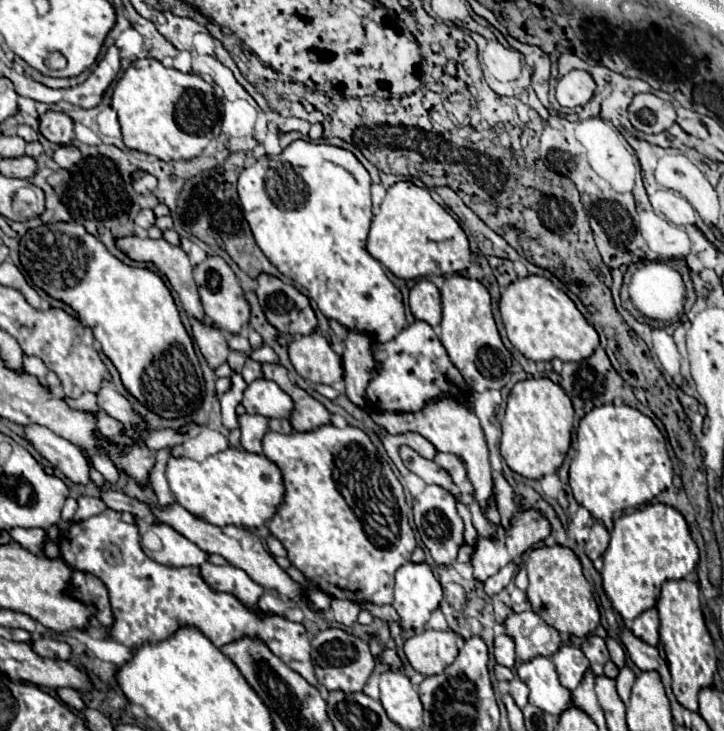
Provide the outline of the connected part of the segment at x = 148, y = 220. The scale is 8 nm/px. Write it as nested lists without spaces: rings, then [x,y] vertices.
[[[150,208],[140,210],[140,214],[136,216],[136,226],[140,226],[142,230],[148,230],[154,224],[154,212]]]

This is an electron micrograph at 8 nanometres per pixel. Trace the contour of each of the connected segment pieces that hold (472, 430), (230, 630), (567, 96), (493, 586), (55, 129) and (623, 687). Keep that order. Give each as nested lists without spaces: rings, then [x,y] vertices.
[[[440,396],[440,398],[428,400],[424,408],[418,412],[382,412],[382,414],[372,414],[372,418],[376,424],[384,426],[388,434],[416,432],[424,436],[426,440],[430,440],[438,452],[450,452],[450,454],[460,456],[468,468],[468,478],[474,486],[476,500],[486,510],[486,502],[492,494],[492,472],[490,472],[490,462],[488,462],[488,446],[486,446],[480,420],[476,418],[468,402],[460,402],[452,396]]]
[[[106,508],[98,516],[72,524],[68,532],[60,532],[58,546],[60,556],[64,562],[68,562],[68,566],[74,570],[90,572],[106,584],[114,614],[114,642],[134,650],[140,646],[140,642],[162,642],[164,638],[170,638],[180,626],[192,626],[200,630],[218,648],[242,636],[260,636],[276,656],[280,656],[308,684],[324,692],[312,670],[310,640],[302,624],[280,616],[258,614],[246,608],[232,594],[214,592],[202,580],[198,568],[172,568],[152,562],[152,558],[148,558],[140,546],[136,524],[122,522],[118,512]]]
[[[572,70],[558,80],[556,100],[560,102],[560,106],[566,106],[566,108],[584,106],[594,96],[594,90],[596,90],[596,82],[588,72]]]
[[[506,564],[500,572],[496,572],[494,576],[490,576],[486,582],[484,582],[484,590],[488,596],[494,596],[498,592],[502,592],[514,578],[516,574],[516,566],[514,564]]]
[[[48,110],[42,118],[40,118],[40,132],[44,138],[48,138],[54,144],[70,144],[74,138],[74,130],[72,130],[72,118],[66,116],[64,112],[54,112]]]
[[[626,666],[626,668],[622,668],[620,670],[620,674],[618,674],[618,678],[616,678],[616,688],[618,688],[618,694],[620,694],[620,700],[624,702],[624,704],[628,704],[628,698],[630,698],[630,688],[632,688],[632,684],[634,684],[634,672]]]

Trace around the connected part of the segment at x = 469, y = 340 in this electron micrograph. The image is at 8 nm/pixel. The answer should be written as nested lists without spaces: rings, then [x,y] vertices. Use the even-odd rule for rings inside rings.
[[[454,274],[444,278],[440,294],[442,294],[442,322],[440,322],[442,338],[440,340],[452,364],[462,372],[464,380],[476,392],[488,388],[504,388],[510,380],[512,356],[500,340],[486,286],[474,278],[464,278],[460,274]]]

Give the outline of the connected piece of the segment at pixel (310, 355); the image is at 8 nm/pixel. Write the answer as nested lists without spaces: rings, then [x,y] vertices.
[[[320,332],[294,336],[288,356],[296,372],[312,384],[334,384],[342,380],[342,360]]]

